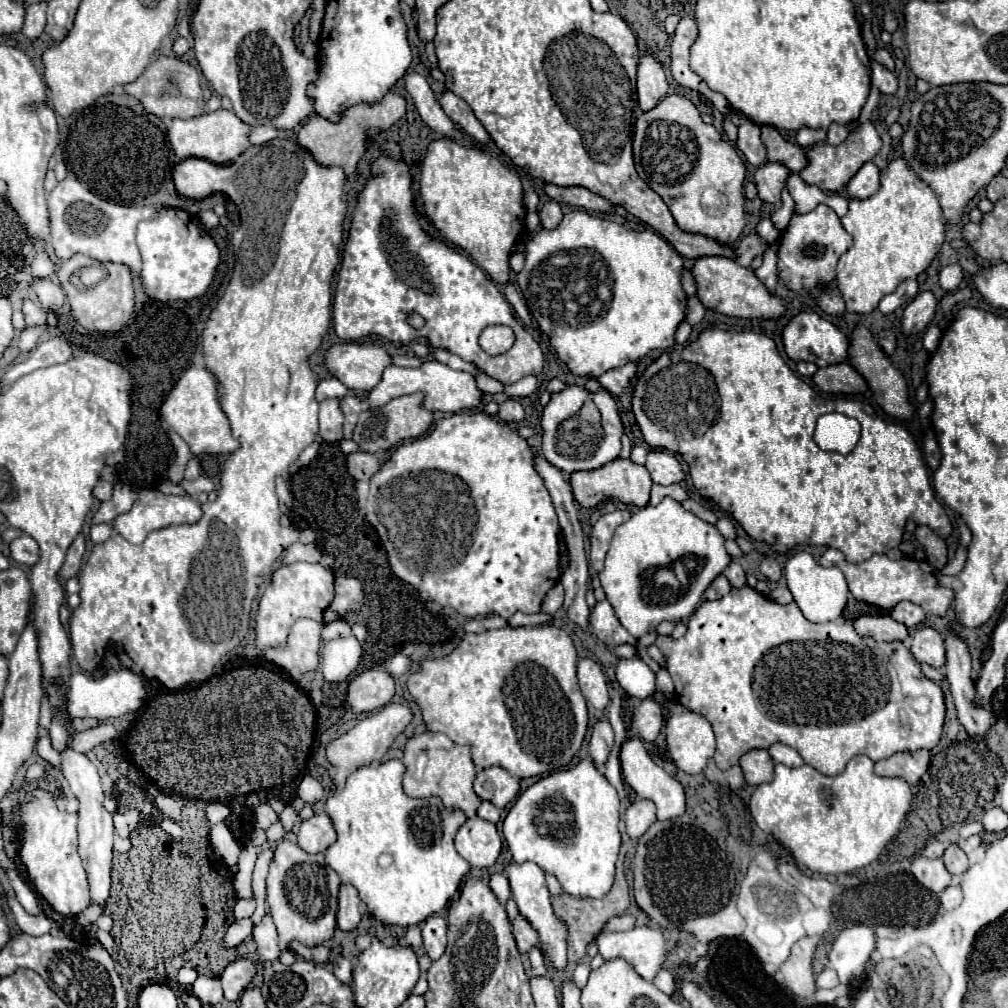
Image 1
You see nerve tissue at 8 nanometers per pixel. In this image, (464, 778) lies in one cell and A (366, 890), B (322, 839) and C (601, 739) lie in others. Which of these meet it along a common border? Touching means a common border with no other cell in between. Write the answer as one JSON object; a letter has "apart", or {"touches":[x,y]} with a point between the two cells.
{"A":{"touches":[426,797]},"B":"apart","C":"apart"}

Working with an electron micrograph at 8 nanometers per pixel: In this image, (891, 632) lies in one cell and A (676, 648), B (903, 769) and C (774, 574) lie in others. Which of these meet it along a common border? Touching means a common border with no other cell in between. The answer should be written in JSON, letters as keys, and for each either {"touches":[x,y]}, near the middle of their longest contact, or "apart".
{"A":{"touches":[873,638]},"B":"apart","C":"apart"}

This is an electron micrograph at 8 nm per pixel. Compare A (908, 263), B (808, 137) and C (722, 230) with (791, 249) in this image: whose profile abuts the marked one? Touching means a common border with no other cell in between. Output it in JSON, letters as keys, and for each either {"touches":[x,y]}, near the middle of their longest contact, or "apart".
{"A":{"touches":[838,261]},"B":"apart","C":"apart"}

